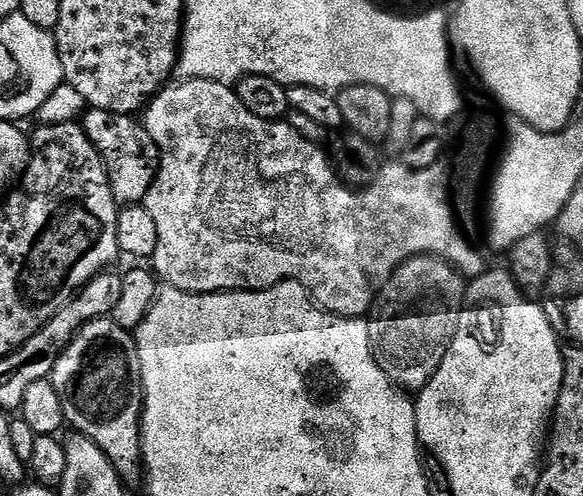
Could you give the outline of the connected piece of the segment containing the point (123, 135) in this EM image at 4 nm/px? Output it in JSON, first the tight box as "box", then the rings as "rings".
{"box":[84,108,161,206],"rings":[[[90,108],[84,117],[87,135],[99,146],[104,156],[113,196],[122,206],[144,202],[152,194],[153,184],[157,182],[157,170],[161,168],[161,149],[149,130],[136,116],[128,113]]]}

